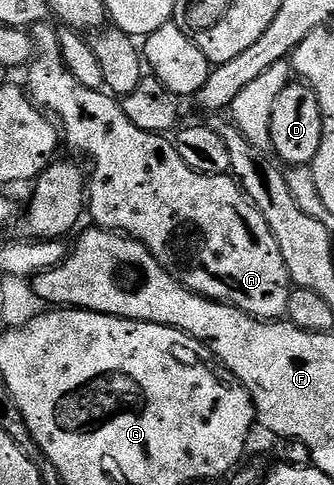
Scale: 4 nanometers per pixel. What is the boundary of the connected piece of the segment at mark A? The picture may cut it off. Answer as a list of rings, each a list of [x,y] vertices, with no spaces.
[[[42,22],[33,28],[33,58],[26,68],[25,87],[36,107],[52,116],[59,115],[58,122],[64,136],[83,135],[83,151],[95,166],[89,171],[85,196],[89,219],[91,215],[95,222],[92,224],[143,243],[178,283],[206,299],[229,303],[254,319],[282,320],[287,314],[293,290],[291,274],[285,265],[285,257],[281,257],[273,229],[269,229],[265,217],[261,217],[259,210],[251,204],[238,179],[230,174],[206,175],[189,169],[189,165],[181,161],[170,138],[137,129],[137,125],[125,117],[122,102],[106,90],[85,89],[85,85],[81,85],[81,81],[77,81],[75,74],[67,68],[61,39],[55,36],[53,28],[47,26],[46,22]]]

